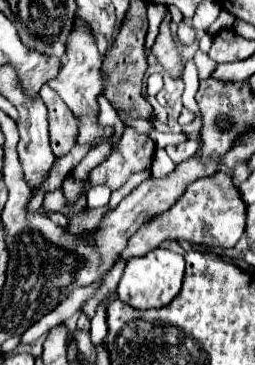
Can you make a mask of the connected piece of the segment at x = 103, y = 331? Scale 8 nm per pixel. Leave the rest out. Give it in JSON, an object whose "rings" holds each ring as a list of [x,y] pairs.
{"rings":[[[108,298],[99,304],[95,316],[91,319],[90,335],[94,346],[103,344],[104,338],[107,335],[108,327],[106,322],[106,304]]]}

